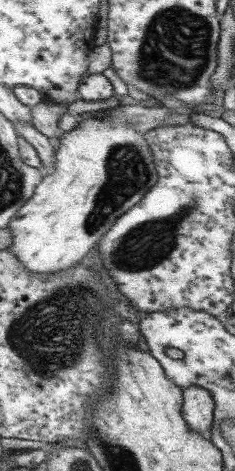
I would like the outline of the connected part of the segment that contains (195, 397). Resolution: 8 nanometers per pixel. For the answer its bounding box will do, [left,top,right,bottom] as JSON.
[184,385,215,436]

